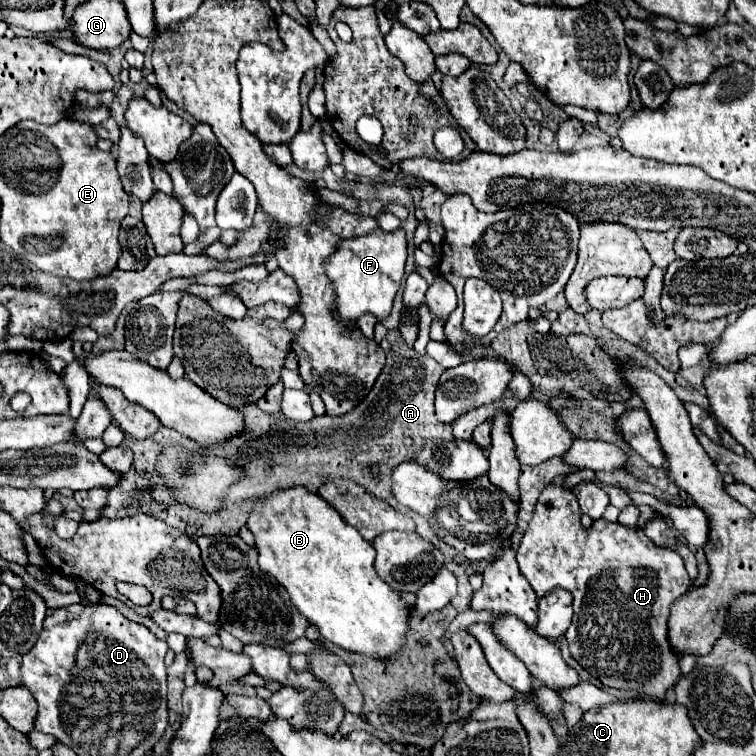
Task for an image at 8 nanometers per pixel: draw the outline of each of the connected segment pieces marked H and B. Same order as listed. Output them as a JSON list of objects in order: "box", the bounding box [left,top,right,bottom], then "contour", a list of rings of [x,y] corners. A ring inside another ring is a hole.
[{"box":[516,484,690,700],"contour":[[[548,484],[534,510],[534,518],[522,538],[516,560],[522,576],[530,582],[536,596],[544,596],[556,586],[570,590],[574,615],[566,640],[574,660],[596,680],[608,688],[628,690],[644,698],[662,700],[666,690],[680,678],[680,654],[668,642],[668,618],[674,600],[690,590],[690,578],[678,552],[656,546],[642,528],[628,528],[618,522],[596,520],[592,528],[580,524],[582,510],[576,496],[560,486]]]},{"box":[248,486,412,660],"contour":[[[302,486],[276,492],[268,500],[260,500],[248,518],[248,528],[256,538],[260,568],[272,574],[288,590],[292,604],[306,620],[310,620],[310,624],[318,628],[324,640],[348,652],[358,652],[376,660],[392,658],[404,646],[404,636],[412,622],[412,606],[402,600],[400,592],[388,588],[388,584],[384,584],[384,580],[380,580],[376,574],[374,546],[366,542],[356,528],[346,524],[324,498],[308,492]]]}]

